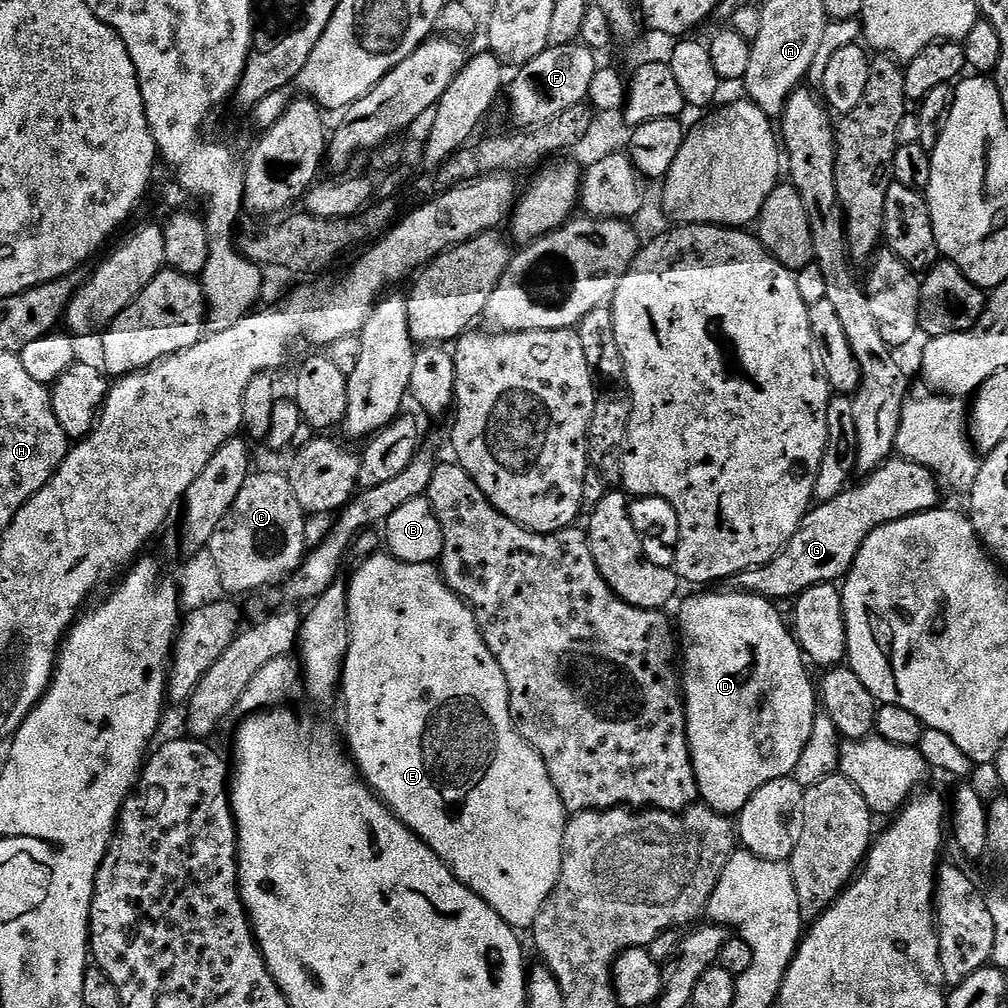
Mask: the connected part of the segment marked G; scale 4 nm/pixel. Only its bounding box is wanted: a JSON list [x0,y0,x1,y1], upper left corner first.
[734,458,942,602]

